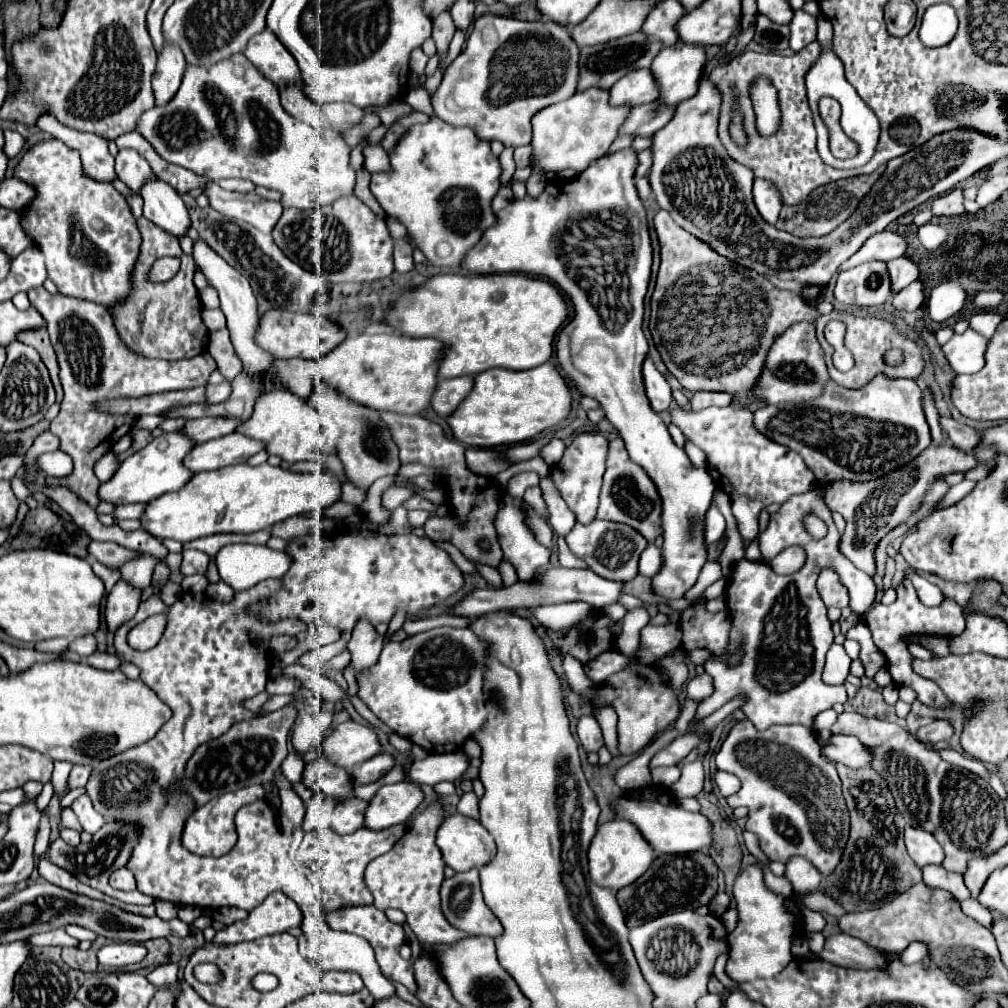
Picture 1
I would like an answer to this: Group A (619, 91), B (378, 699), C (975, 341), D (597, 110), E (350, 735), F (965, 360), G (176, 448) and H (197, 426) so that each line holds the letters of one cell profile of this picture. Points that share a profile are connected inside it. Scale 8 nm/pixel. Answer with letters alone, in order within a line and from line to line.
A
B
C F
D
E
G
H

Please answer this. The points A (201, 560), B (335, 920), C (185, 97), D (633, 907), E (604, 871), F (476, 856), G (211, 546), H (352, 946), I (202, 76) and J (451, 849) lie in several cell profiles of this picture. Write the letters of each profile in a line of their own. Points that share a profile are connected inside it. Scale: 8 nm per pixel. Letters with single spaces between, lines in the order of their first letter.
A
B
C I
D
E
F J
G
H

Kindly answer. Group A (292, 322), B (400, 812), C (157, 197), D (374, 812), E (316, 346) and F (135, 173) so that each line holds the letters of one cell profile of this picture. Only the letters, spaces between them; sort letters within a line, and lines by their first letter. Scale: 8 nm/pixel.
A E
B D
C
F

